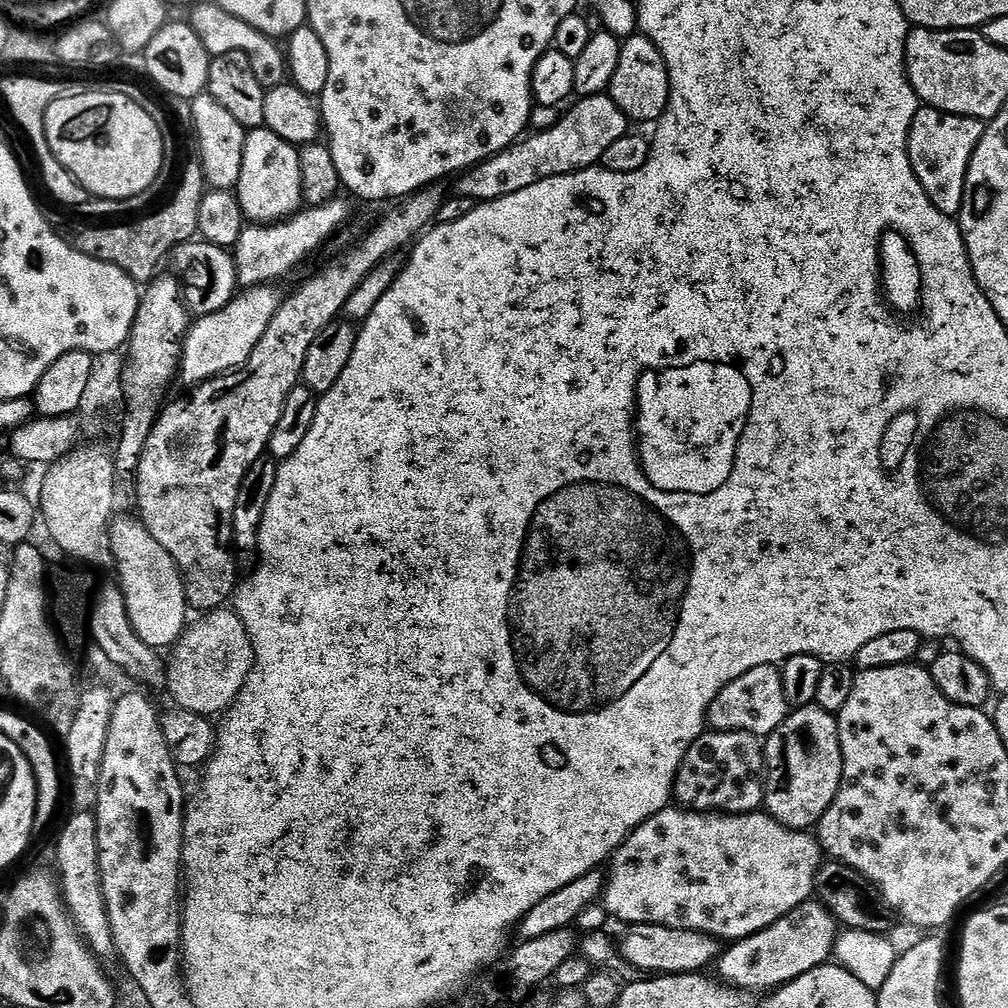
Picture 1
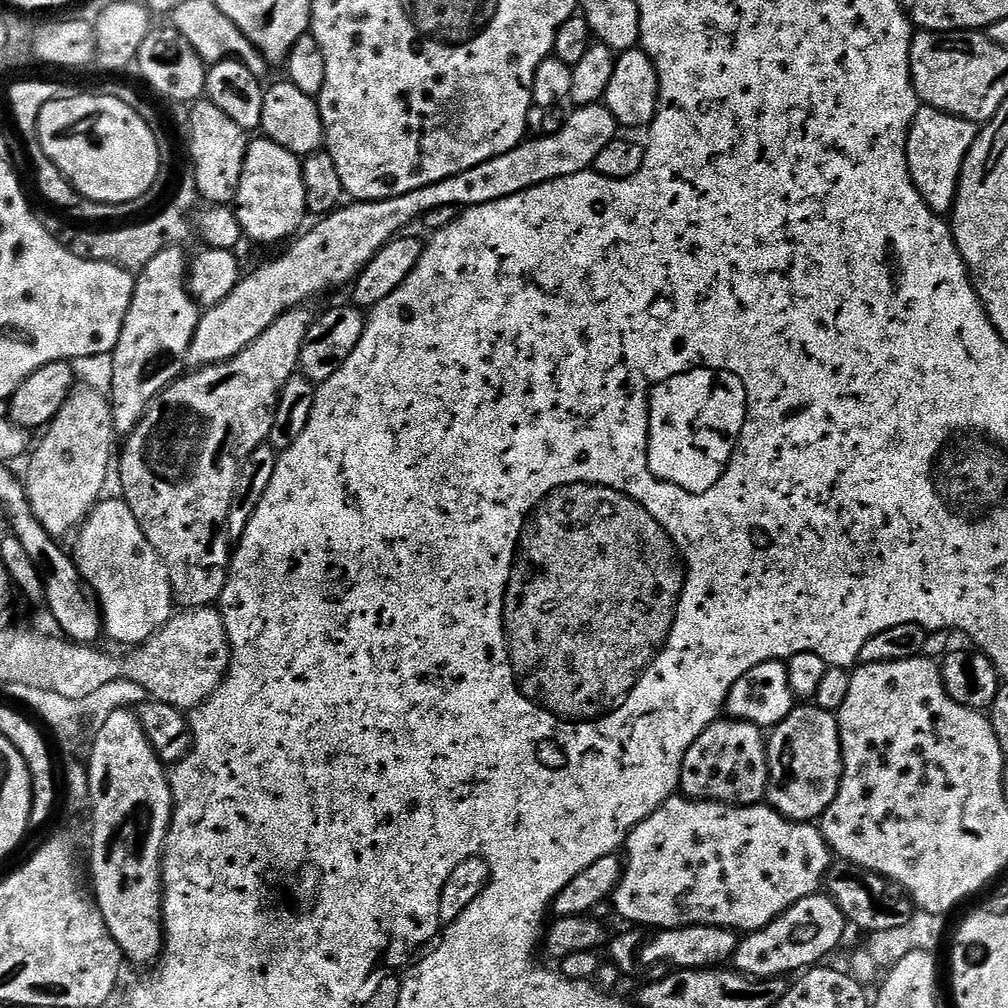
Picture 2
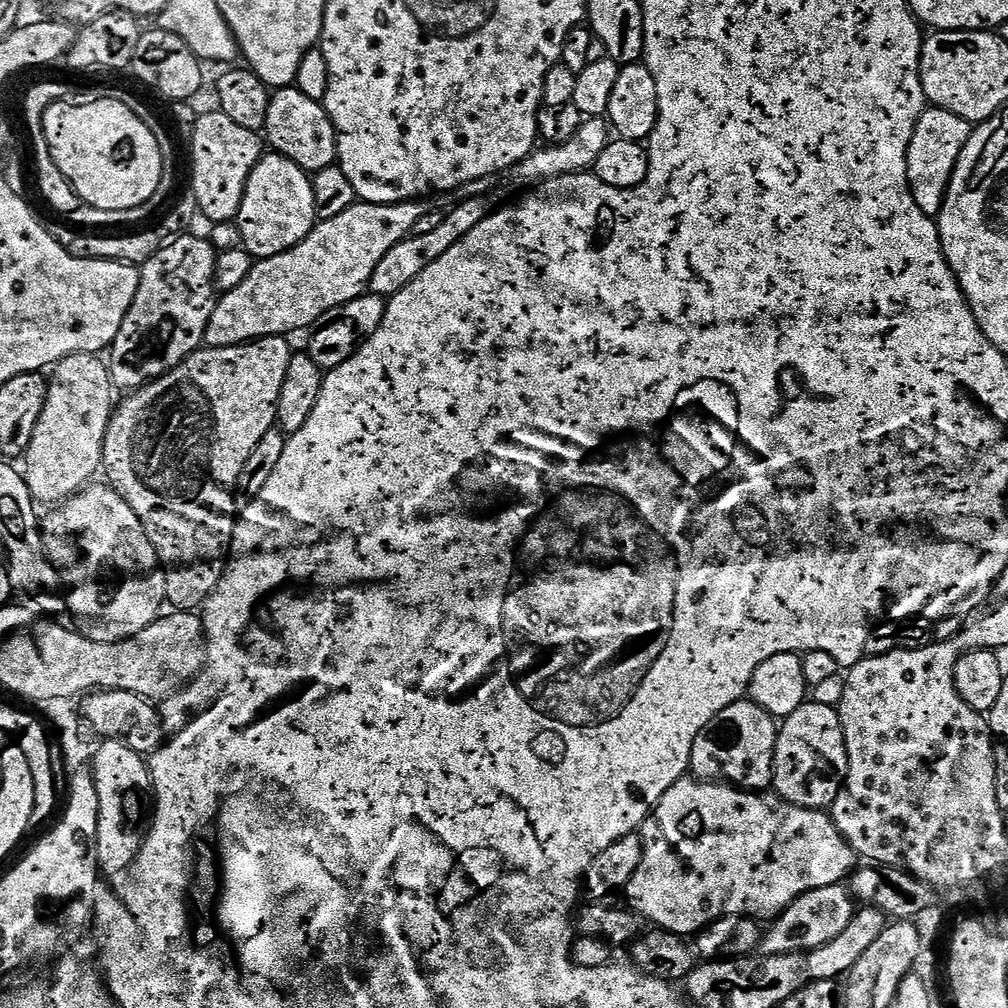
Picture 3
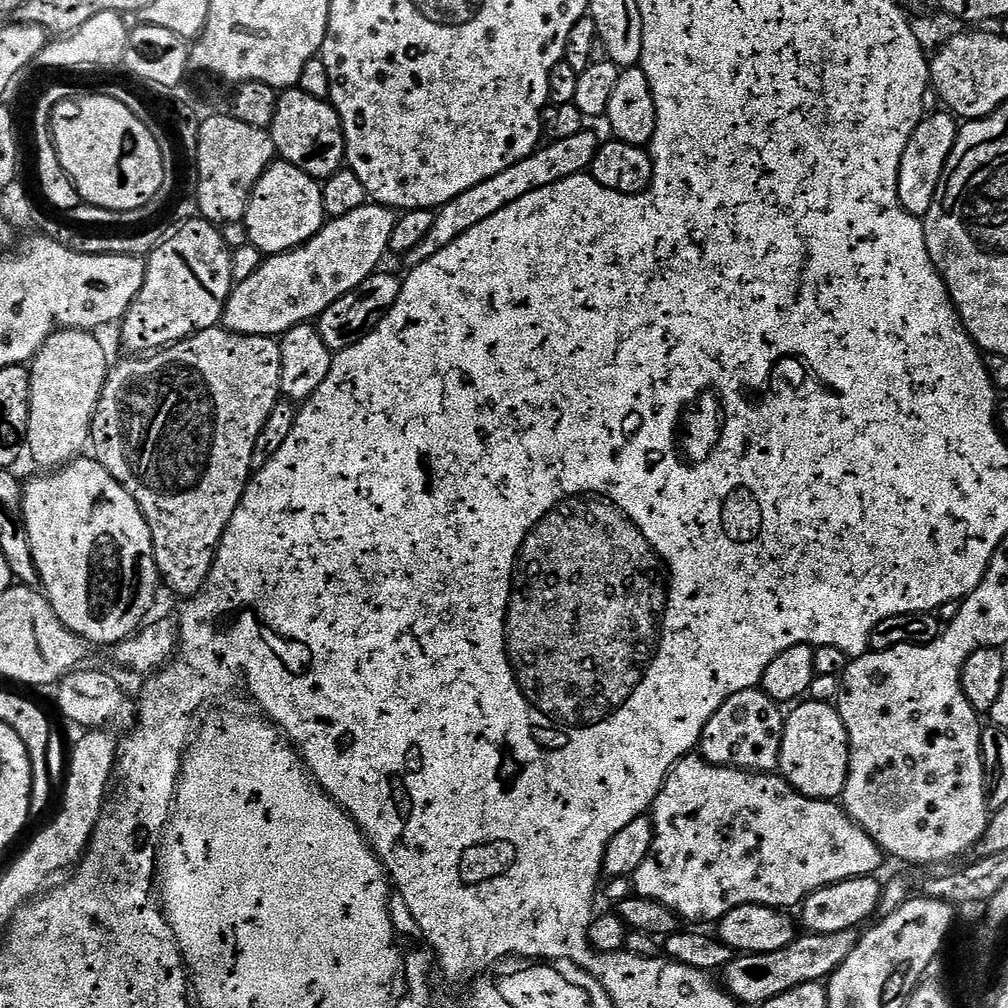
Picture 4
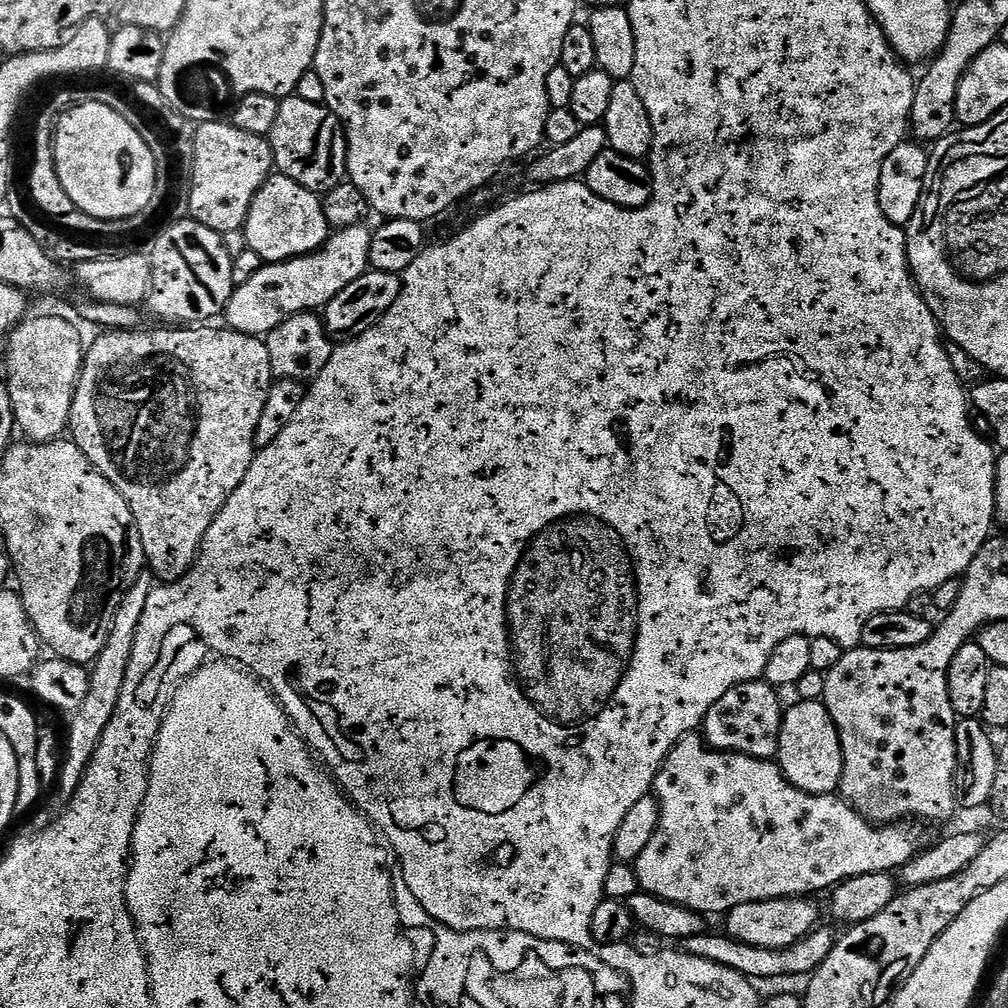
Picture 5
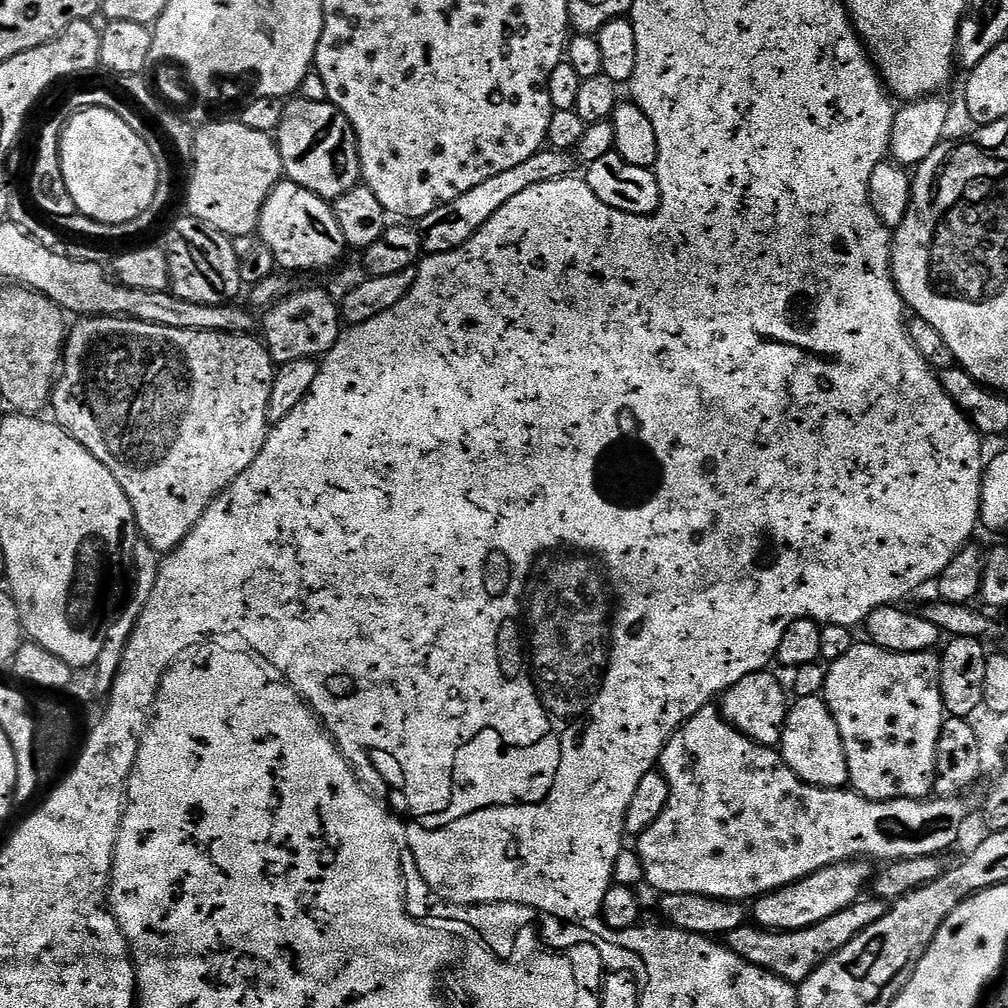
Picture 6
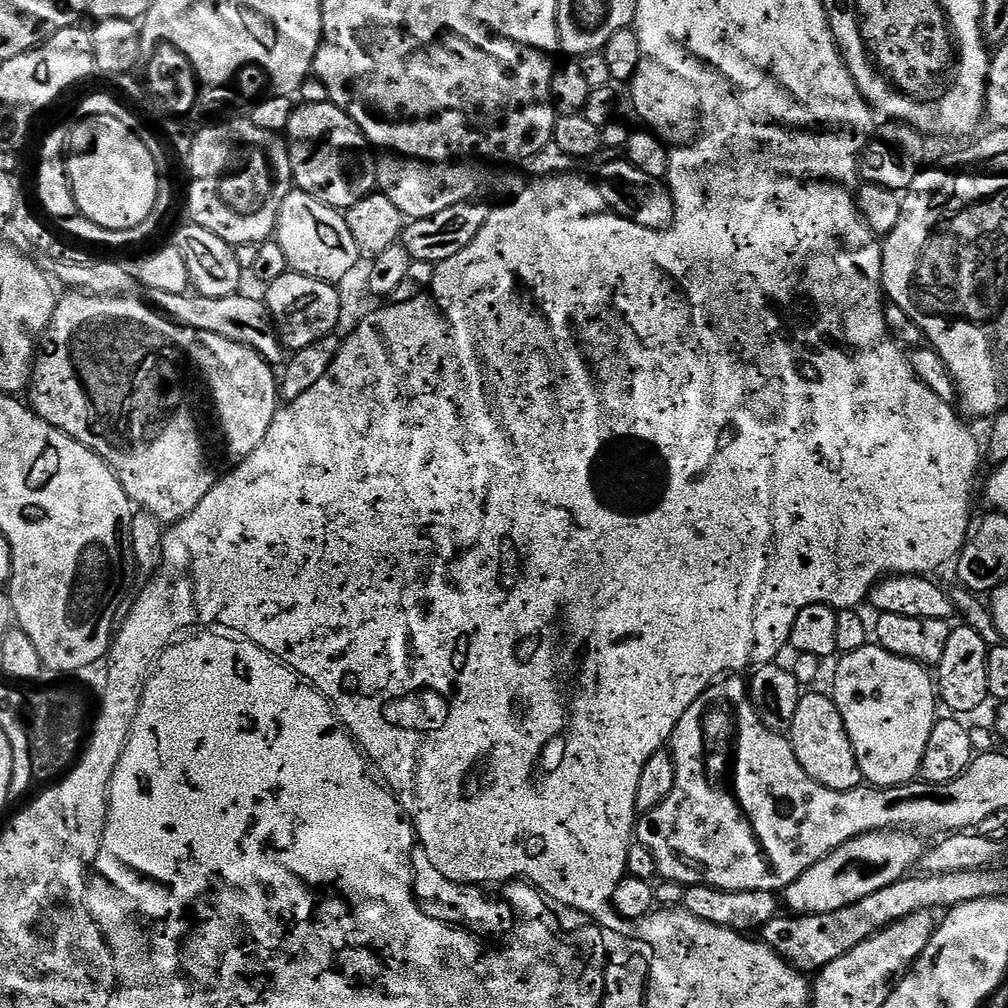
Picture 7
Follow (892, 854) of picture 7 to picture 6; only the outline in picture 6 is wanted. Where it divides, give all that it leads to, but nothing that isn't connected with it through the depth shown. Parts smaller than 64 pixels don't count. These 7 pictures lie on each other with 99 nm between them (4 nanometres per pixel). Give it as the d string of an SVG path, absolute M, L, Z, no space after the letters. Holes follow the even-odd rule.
M864 858L831 864L798 882L788 884L785 888L759 897L751 905L753 906L750 908L751 919L759 927L771 929L773 932L800 931L846 910L855 900L861 899L865 895L864 887L867 884L869 887L873 876L873 865Z

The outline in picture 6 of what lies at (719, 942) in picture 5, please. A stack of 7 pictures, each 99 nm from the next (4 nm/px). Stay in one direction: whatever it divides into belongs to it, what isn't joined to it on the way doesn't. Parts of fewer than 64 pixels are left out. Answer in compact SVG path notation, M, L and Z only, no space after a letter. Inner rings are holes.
M879 898L868 899L855 900L846 910L800 931L773 932L771 929L763 929L754 924L745 924L726 936L724 942L732 952L758 965L759 968L798 984L812 974L818 965L848 945L858 934L862 934L862 930L874 926L874 922L878 922L888 913L889 905L885 901Z

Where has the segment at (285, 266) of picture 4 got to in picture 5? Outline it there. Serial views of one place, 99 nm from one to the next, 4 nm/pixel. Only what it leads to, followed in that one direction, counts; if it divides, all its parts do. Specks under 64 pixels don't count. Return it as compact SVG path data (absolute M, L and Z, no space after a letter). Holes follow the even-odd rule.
M363 223L333 231L327 242L316 252L296 256L292 260L281 260L278 264L265 263L244 285L229 295L226 305L227 327L247 336L267 337L289 316L299 312L323 310L336 295L354 278L369 271L370 242L373 229L364 228Z

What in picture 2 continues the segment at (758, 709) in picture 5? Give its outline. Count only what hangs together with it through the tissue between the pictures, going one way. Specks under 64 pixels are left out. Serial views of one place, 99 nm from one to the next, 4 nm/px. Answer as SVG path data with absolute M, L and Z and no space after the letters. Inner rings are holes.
M721 718L686 750L679 791L690 800L759 804L768 795L768 745L762 729L745 720Z

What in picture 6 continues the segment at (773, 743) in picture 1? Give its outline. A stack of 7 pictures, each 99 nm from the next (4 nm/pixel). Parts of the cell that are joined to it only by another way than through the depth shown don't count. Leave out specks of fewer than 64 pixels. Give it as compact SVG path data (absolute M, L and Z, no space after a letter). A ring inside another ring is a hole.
M801 696L789 707L784 723L782 755L800 779L815 788L844 788L849 783L842 734L820 696Z

